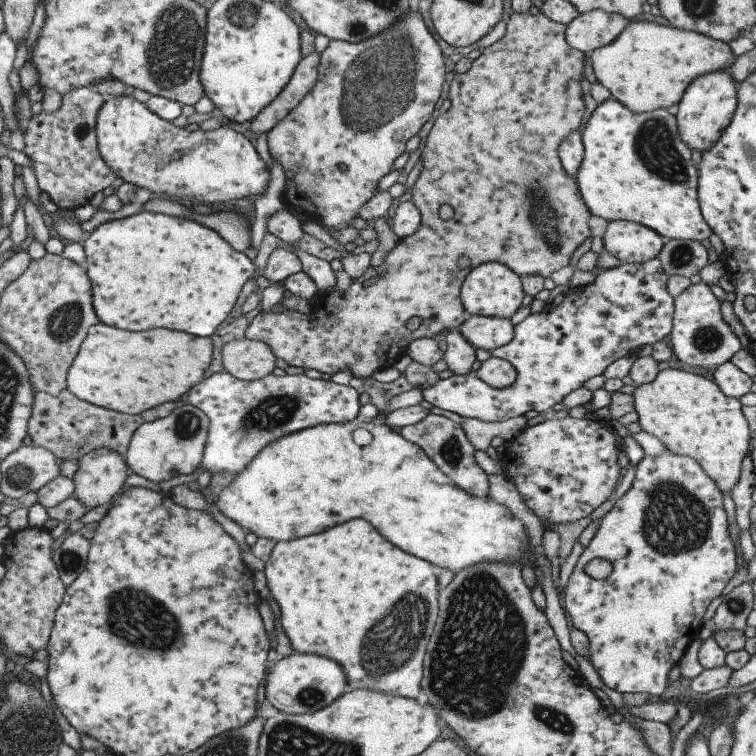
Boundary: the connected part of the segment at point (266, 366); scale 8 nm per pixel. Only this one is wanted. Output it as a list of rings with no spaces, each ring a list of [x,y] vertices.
[[[235,339],[221,348],[221,362],[233,378],[245,382],[259,380],[275,368],[275,356],[263,342]]]

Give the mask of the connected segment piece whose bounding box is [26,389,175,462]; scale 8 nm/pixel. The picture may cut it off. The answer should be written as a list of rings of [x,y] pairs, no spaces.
[[[67,389],[61,390],[57,396],[37,392],[33,397],[31,414],[27,420],[26,441],[37,448],[49,450],[55,458],[58,458],[59,462],[71,460],[78,462],[87,452],[96,448],[107,448],[107,450],[117,452],[119,456],[124,457],[130,436],[138,426],[146,422],[161,420],[161,418],[169,416],[175,408],[174,402],[165,402],[143,414],[129,416],[129,414],[121,414],[78,399]]]

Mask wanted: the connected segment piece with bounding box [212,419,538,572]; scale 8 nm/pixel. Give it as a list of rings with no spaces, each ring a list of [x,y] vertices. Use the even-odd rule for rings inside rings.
[[[353,419],[344,423],[317,424],[265,444],[248,466],[239,474],[233,474],[231,482],[225,484],[212,503],[243,532],[251,532],[257,538],[273,542],[315,534],[351,518],[365,518],[397,548],[434,564],[438,570],[447,568],[451,572],[459,572],[481,562],[517,562],[520,565],[527,558],[538,572],[531,558],[533,548],[517,518],[507,518],[503,506],[491,498],[479,500],[455,486],[421,448],[405,440],[395,430],[373,421],[361,424]],[[359,429],[371,434],[369,444],[355,444],[353,432]]]

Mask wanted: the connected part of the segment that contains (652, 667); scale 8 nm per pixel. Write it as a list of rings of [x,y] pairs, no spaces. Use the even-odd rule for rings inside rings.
[[[665,451],[659,454],[659,456],[653,456],[653,458],[651,456],[644,456],[637,462],[634,470],[634,478],[631,486],[603,514],[603,517],[598,522],[596,532],[572,568],[572,572],[563,588],[562,607],[567,612],[569,620],[571,620],[571,626],[587,636],[587,643],[589,644],[587,646],[589,648],[589,654],[587,654],[588,661],[594,668],[597,676],[599,676],[601,682],[607,688],[621,693],[641,692],[641,694],[649,694],[649,697],[654,694],[662,696],[661,694],[663,694],[665,688],[668,688],[669,670],[678,664],[687,645],[699,634],[702,626],[701,618],[703,618],[709,602],[721,594],[721,590],[725,588],[725,585],[729,582],[731,576],[733,576],[736,568],[736,556],[732,542],[729,540],[729,532],[727,532],[725,510],[723,510],[723,506],[721,505],[723,495],[719,492],[719,488],[715,486],[715,482],[709,478],[708,474],[705,474],[701,470],[701,466],[693,458],[689,458],[689,456],[677,456],[677,454]],[[593,558],[603,558],[611,565],[611,572],[604,579],[595,580],[584,572],[583,568],[585,564],[589,560],[593,560]]]

